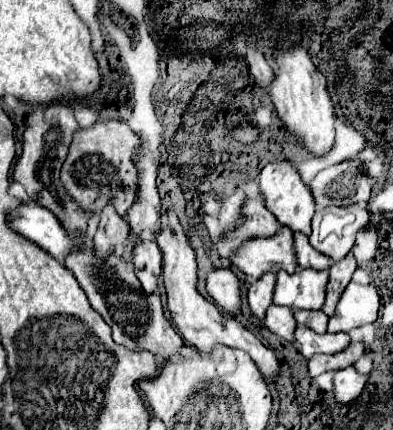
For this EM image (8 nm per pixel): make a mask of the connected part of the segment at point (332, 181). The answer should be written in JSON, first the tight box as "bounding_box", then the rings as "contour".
{"bounding_box":[309,160,371,206],"contour":[[[345,160],[321,170],[309,184],[317,206],[349,206],[367,202],[371,196],[371,180],[361,160]]]}

